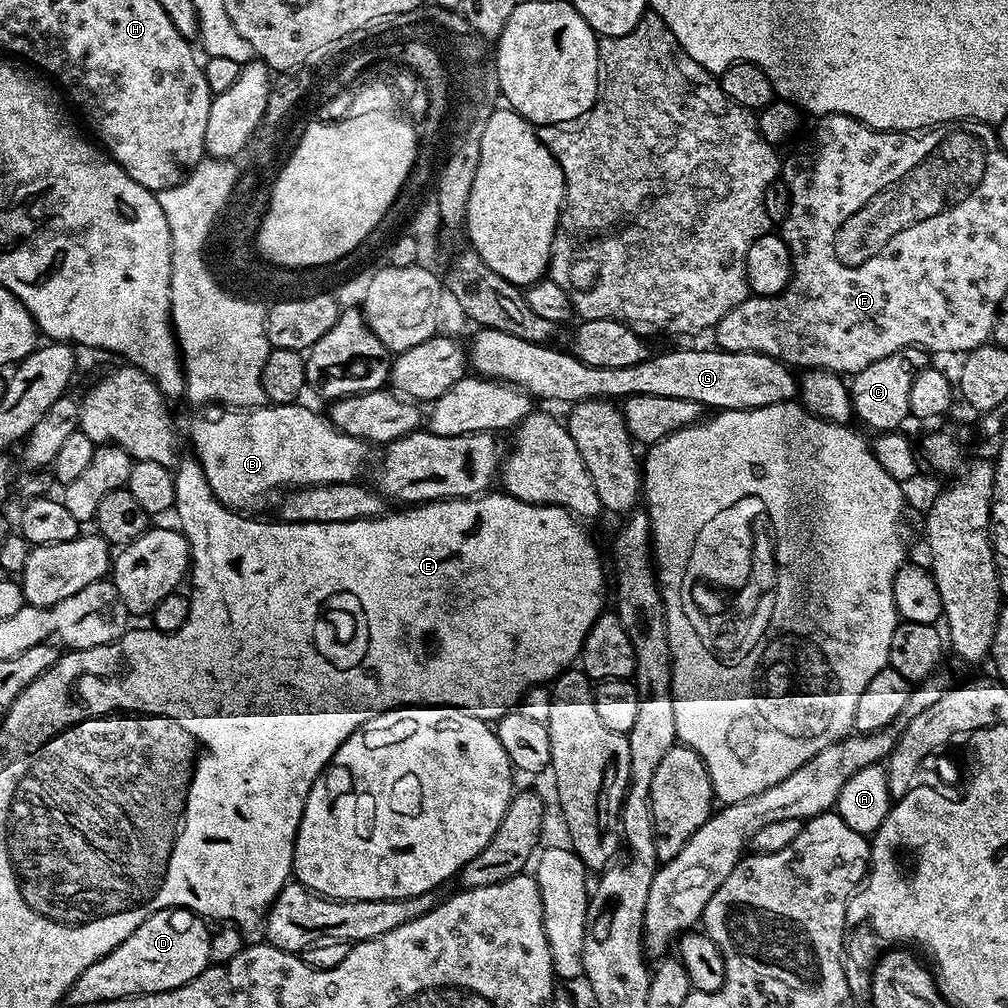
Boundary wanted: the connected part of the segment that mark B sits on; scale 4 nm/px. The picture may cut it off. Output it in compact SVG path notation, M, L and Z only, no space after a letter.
M297 402L295 404L273 404L269 403L267 406L255 407L247 410L224 410L221 416L216 416L213 420L200 420L192 428L192 448L200 465L204 468L206 474L206 482L210 486L210 490L224 505L233 510L248 510L244 508L252 508L260 499L263 498L267 492L272 492L275 488L284 490L288 489L302 489L302 488L314 488L321 484L350 484L357 479L356 476L360 472L360 467L364 464L364 448L366 449L365 441L357 440L354 436L348 436L344 432L339 432L338 429L333 426L323 416L315 416L308 408L303 408L303 403Z

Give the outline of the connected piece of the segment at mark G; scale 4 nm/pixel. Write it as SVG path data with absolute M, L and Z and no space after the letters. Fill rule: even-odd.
M477 327L475 331L472 341L467 341L466 344L466 360L471 371L489 380L515 384L517 388L527 392L537 401L565 400L566 405L573 406L582 400L658 394L662 398L690 398L690 402L698 402L710 410L735 410L737 408L761 408L771 404L787 404L795 401L798 396L797 373L784 361L775 360L774 357L761 352L726 352L717 350L715 347L686 346L686 348L678 349L677 352L664 352L661 356L649 355L648 359L634 366L595 368L582 362L568 350L559 352L558 349L548 344L526 342L526 338L514 338L514 334L506 334L502 330L493 328Z

